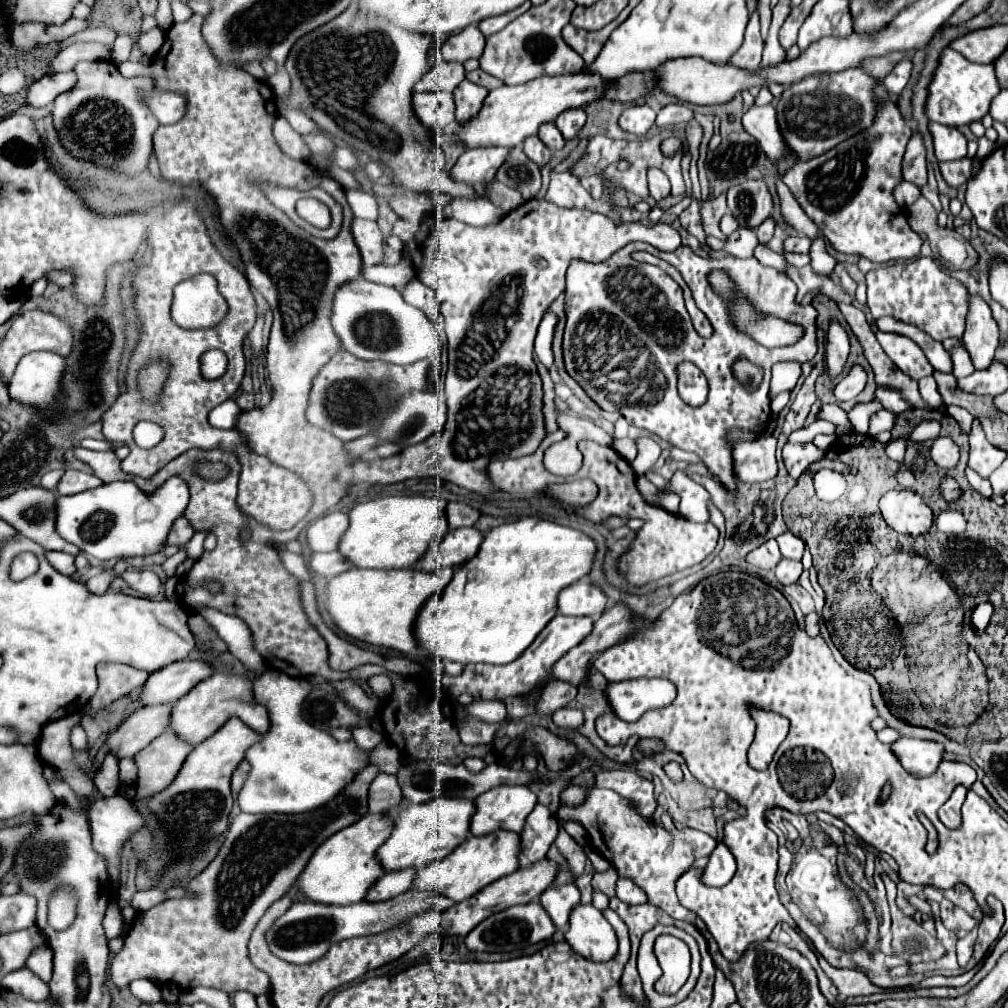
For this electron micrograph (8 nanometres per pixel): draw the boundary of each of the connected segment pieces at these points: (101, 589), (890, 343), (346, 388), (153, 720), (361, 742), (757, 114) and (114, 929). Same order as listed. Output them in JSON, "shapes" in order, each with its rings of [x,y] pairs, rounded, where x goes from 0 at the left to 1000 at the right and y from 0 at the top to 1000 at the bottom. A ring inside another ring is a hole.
{"shapes":[[[[102,566],[102,568],[94,570],[94,572],[90,572],[84,580],[86,580],[86,584],[88,584],[90,588],[94,588],[94,590],[102,590],[102,588],[108,584],[110,576],[112,576],[112,568]]],[[[870,330],[870,338],[874,340],[876,348],[884,354],[884,358],[904,376],[912,378],[926,370],[926,364],[922,362],[920,354],[916,354],[913,344],[908,344],[904,336],[886,332],[886,330]]],[[[336,346],[334,352],[318,366],[309,386],[309,402],[305,416],[338,438],[350,438],[360,432],[372,430],[380,412],[388,408],[388,400],[404,388],[422,388],[426,384],[426,358],[414,358],[408,362],[390,362],[384,358],[360,358],[346,348]]],[[[160,697],[154,701],[140,701],[126,715],[106,731],[108,745],[118,753],[136,749],[142,741],[146,741],[154,731],[168,723],[172,697]]],[[[356,721],[350,725],[350,733],[358,745],[368,745],[372,741],[372,737],[380,735],[380,729],[376,729],[376,725],[370,725],[370,723],[366,725],[366,723]]],[[[759,104],[759,106],[745,106],[737,118],[737,128],[751,138],[755,148],[765,156],[765,158],[775,158],[783,154],[777,142],[777,134],[771,124],[771,110],[769,104]]],[[[114,894],[106,900],[104,912],[102,912],[102,920],[104,920],[106,932],[112,932],[112,930],[120,928],[120,926],[122,926],[122,922],[124,922],[124,914],[122,914],[120,902],[118,902],[118,898],[116,898]]]]}

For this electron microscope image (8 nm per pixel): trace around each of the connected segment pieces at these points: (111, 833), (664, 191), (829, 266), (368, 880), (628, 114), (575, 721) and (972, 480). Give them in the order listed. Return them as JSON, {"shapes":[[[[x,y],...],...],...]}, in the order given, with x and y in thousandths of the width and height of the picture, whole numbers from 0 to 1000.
{"shapes":[[[[112,789],[112,791],[100,791],[94,797],[90,797],[90,801],[86,801],[86,811],[88,811],[88,818],[90,818],[90,828],[92,828],[92,840],[98,848],[102,848],[106,852],[110,874],[116,876],[120,842],[128,834],[130,826],[144,818],[144,809],[134,803],[130,793],[126,793],[122,789]]],[[[644,168],[644,191],[650,199],[656,199],[666,191],[664,178],[654,168]]],[[[813,233],[805,239],[805,267],[813,273],[822,273],[828,265],[828,257],[818,249],[818,237]]],[[[364,807],[354,816],[334,824],[311,846],[303,864],[295,872],[295,878],[313,896],[348,898],[352,894],[360,894],[370,876],[382,866],[374,854],[374,842],[386,832],[390,820],[392,813],[388,809]]],[[[626,104],[614,116],[614,126],[628,134],[640,134],[650,122],[650,110],[644,104]]],[[[560,701],[550,707],[549,715],[553,720],[563,719],[571,723],[578,717],[579,711],[576,704]]],[[[963,465],[957,467],[957,473],[959,473],[961,481],[963,481],[973,493],[983,493],[983,479],[981,479],[979,475],[971,473],[971,471],[969,471],[967,467],[963,467]]]]}

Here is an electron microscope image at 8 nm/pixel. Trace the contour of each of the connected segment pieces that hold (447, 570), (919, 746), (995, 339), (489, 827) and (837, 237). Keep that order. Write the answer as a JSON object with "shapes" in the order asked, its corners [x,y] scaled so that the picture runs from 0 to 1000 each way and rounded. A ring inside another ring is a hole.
{"shapes":[[[[436,563],[434,568],[414,564],[346,564],[326,576],[324,602],[334,622],[350,634],[406,648],[414,642],[410,618],[426,592],[438,588],[449,572],[447,563]]],[[[890,733],[884,739],[884,745],[888,745],[896,763],[908,771],[928,767],[936,749],[936,741],[932,737],[916,733]]],[[[969,293],[963,295],[955,340],[967,366],[979,366],[985,360],[991,342],[991,324],[983,314],[981,303]]],[[[495,779],[473,791],[473,805],[467,813],[469,828],[483,828],[493,822],[519,824],[523,809],[531,803],[533,789],[519,779]]],[[[876,55],[872,59],[856,59],[856,66],[868,78],[868,122],[828,144],[813,156],[791,160],[779,170],[775,180],[785,188],[795,207],[807,217],[824,245],[838,253],[854,253],[866,261],[886,257],[906,257],[912,253],[914,235],[904,229],[900,213],[886,197],[886,186],[894,182],[894,158],[904,138],[904,126],[896,120],[890,104],[880,96],[876,78],[880,70],[902,55]]]]}

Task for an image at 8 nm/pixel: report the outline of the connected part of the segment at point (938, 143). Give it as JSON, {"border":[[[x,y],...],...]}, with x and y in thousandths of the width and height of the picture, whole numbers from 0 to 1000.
{"border":[[[922,122],[922,132],[926,136],[930,160],[947,160],[958,156],[959,138],[949,126]]]}

